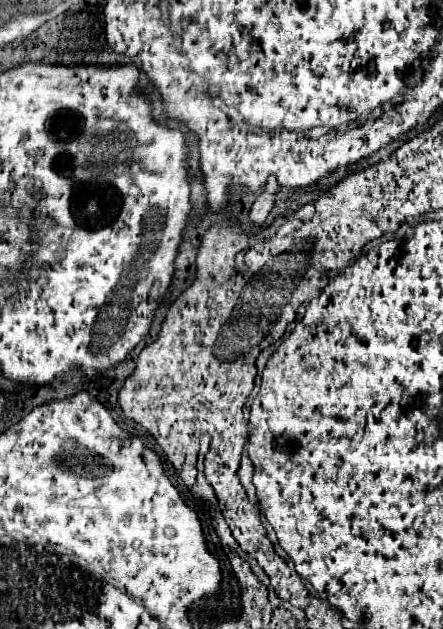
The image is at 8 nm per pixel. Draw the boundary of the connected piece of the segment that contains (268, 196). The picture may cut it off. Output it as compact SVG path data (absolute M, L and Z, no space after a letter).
M272 177L272 179L266 183L264 193L254 201L254 205L252 205L252 209L250 209L250 221L252 221L254 225L264 225L264 221L266 221L266 217L268 217L272 205L274 205L276 191L278 191L278 183L276 183L276 179Z

